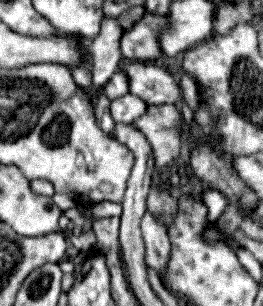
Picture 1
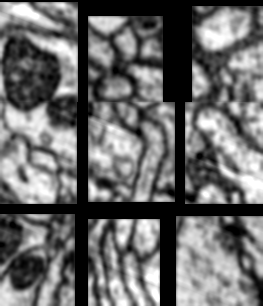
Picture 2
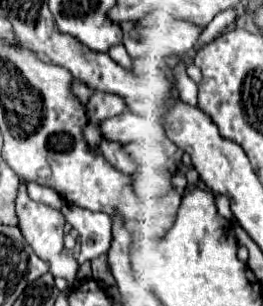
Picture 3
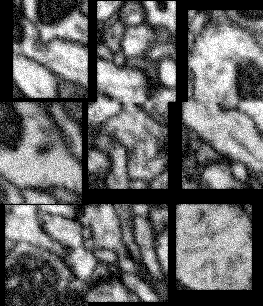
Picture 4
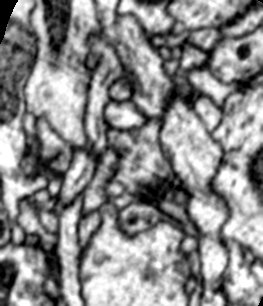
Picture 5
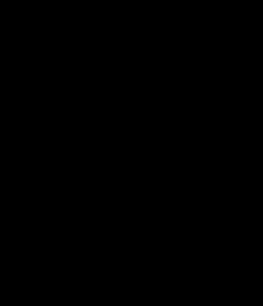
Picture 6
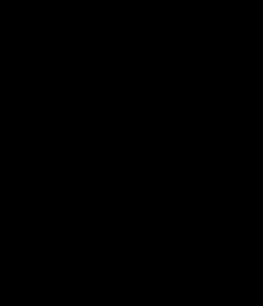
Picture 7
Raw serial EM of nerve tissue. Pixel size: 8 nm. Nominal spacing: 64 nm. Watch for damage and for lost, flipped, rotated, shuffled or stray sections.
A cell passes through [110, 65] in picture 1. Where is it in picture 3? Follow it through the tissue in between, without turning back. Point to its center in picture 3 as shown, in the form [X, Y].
[118, 53]

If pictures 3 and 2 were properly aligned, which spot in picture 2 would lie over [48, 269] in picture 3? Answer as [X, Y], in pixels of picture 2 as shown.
[39, 242]

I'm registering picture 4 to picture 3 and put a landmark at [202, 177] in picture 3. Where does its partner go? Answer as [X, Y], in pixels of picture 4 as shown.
[213, 151]

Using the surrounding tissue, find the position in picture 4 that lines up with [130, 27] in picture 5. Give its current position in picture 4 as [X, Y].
[62, 50]

